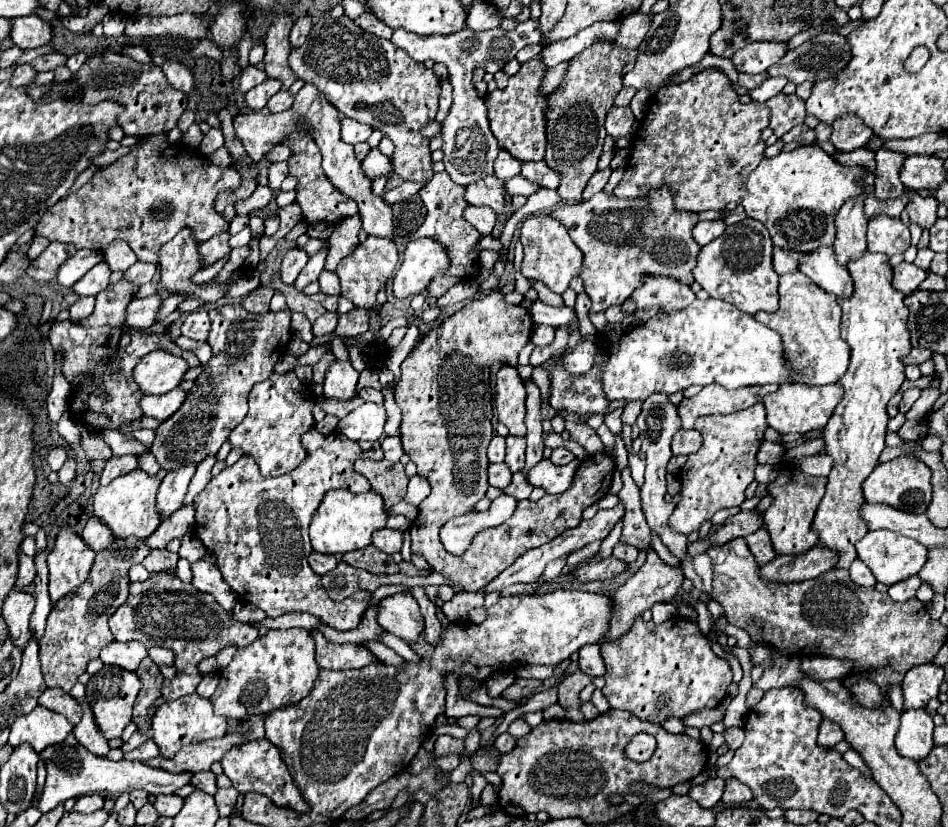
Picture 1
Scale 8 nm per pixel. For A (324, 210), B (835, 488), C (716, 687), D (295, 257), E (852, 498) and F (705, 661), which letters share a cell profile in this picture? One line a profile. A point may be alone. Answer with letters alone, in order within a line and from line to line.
A
B E
C F
D

